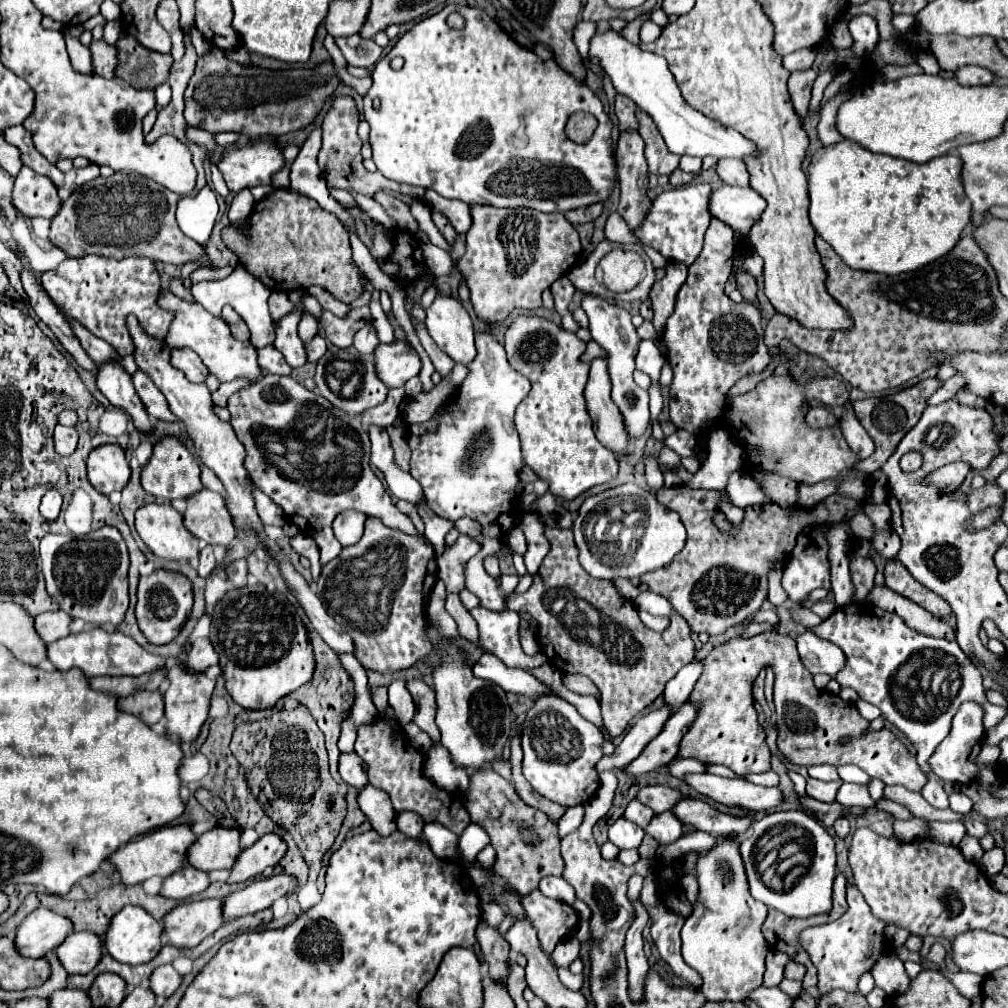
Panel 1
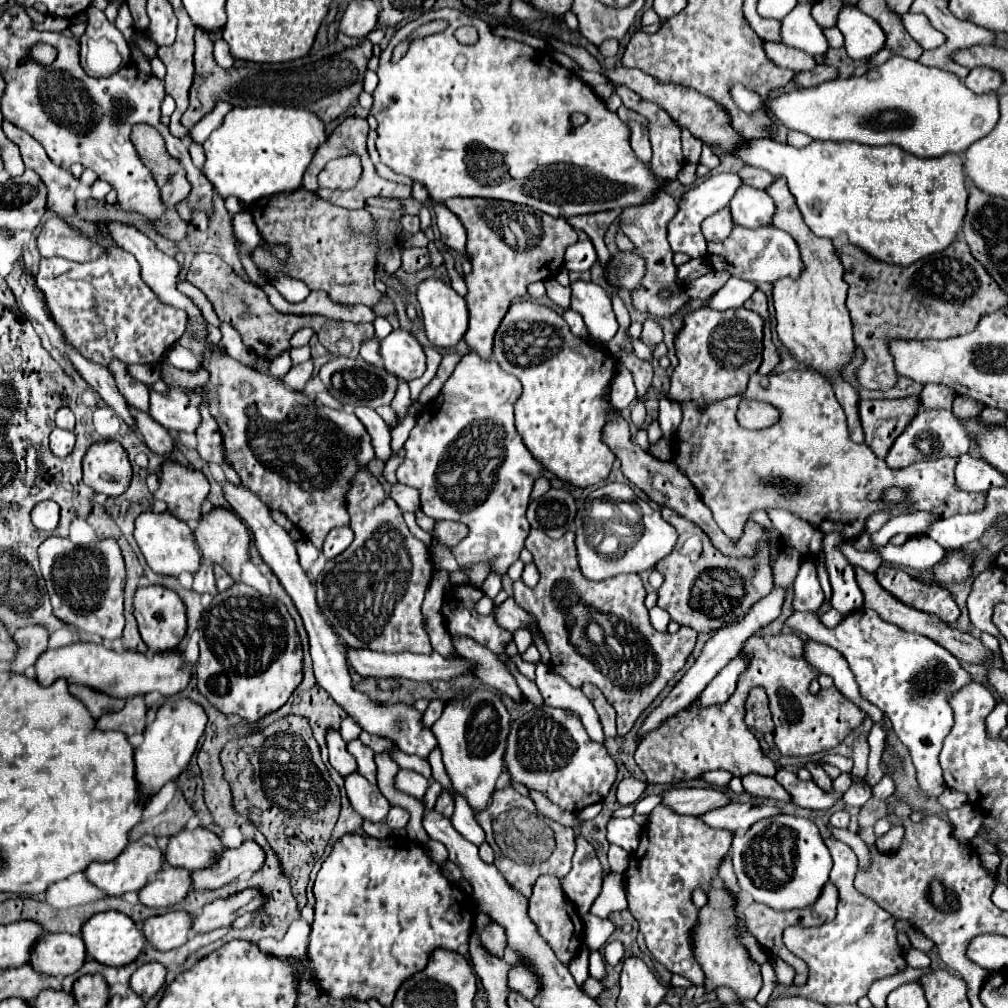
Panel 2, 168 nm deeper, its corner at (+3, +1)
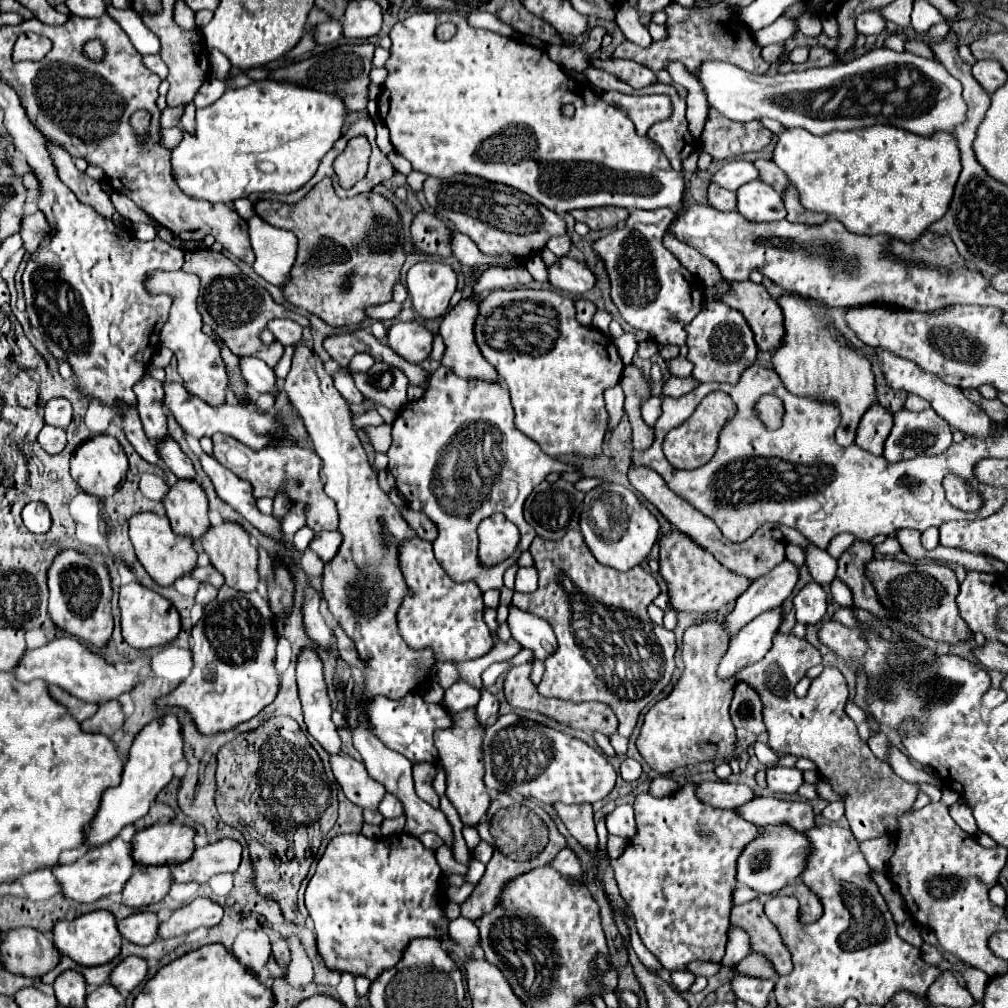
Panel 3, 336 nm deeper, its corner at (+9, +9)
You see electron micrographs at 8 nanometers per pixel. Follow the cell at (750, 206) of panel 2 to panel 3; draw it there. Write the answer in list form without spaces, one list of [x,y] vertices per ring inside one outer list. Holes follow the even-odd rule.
[[[761,180],[743,184],[737,190],[737,210],[751,222],[773,222],[787,216],[783,196]]]

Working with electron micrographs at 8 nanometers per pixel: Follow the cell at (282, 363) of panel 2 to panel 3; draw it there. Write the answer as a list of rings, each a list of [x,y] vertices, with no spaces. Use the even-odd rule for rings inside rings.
[[[263,393],[259,395],[258,400],[256,400],[255,405],[259,412],[268,414],[274,410],[275,400],[277,400],[273,395]]]

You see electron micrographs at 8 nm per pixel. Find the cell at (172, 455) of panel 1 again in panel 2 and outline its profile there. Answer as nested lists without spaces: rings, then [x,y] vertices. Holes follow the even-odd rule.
[[[165,460],[159,472],[155,500],[163,500],[173,516],[195,524],[201,516],[201,504],[209,494],[209,482],[201,470],[189,468],[177,460]]]

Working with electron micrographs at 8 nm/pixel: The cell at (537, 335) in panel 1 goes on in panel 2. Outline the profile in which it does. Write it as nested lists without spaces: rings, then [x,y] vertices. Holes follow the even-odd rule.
[[[533,302],[511,304],[507,316],[497,328],[493,358],[505,372],[513,374],[523,384],[523,394],[514,404],[514,419],[517,432],[533,458],[565,484],[587,488],[605,482],[615,462],[615,454],[601,440],[601,428],[607,420],[607,402],[603,396],[615,374],[617,360],[603,348],[599,350],[599,346],[573,336],[567,322],[557,312]]]

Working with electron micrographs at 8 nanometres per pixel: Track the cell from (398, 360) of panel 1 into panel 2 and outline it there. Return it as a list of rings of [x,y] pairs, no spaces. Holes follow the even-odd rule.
[[[397,328],[383,338],[379,354],[385,370],[399,380],[409,382],[425,372],[425,354],[415,336],[407,330]]]

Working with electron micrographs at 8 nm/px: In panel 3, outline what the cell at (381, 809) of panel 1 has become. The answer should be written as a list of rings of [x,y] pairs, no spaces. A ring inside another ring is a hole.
[[[333,754],[331,770],[341,790],[353,804],[361,808],[379,806],[381,798],[385,796],[385,788],[367,774],[363,762],[357,762],[347,754]]]

